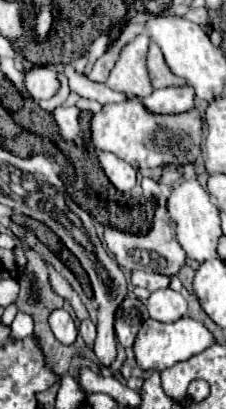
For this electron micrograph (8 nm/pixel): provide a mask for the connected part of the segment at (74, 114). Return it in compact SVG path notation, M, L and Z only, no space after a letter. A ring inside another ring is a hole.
M70 106L70 108L56 108L52 112L58 128L60 128L60 134L66 138L66 140L74 140L78 134L80 134L80 126L78 126L78 116L80 116L80 110L76 106Z

